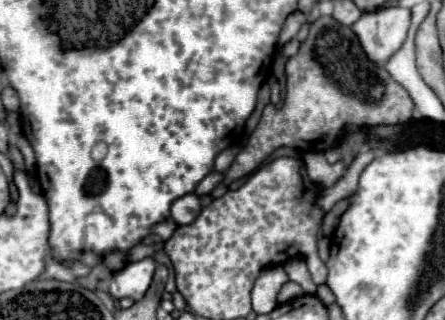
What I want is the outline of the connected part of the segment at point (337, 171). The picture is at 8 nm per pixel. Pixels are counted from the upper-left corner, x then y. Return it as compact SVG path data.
M307 152L303 156L303 162L307 166L307 174L313 182L317 182L321 188L329 188L333 186L345 172L345 164L343 162L335 162L329 164L325 160L323 152Z

